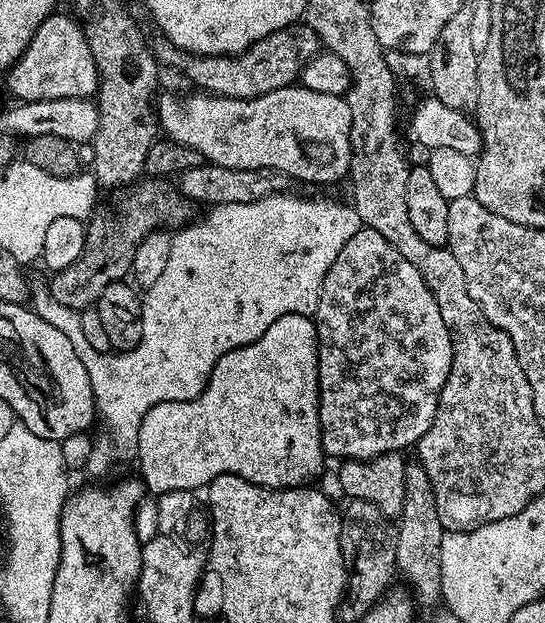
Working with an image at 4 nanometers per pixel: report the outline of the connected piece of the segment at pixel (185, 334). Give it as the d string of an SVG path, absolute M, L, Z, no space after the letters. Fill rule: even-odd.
M284 192L282 194L274 194L273 196L265 196L261 200L253 200L249 204L221 204L220 206L213 206L206 211L208 214L200 222L195 220L182 228L176 229L171 234L169 261L161 272L161 277L151 286L146 287L145 293L142 295L143 335L133 350L120 350L108 353L95 351L89 346L81 330L80 311L73 308L65 308L65 304L53 300L50 293L47 292L37 295L35 302L33 298L35 313L41 316L41 320L53 324L53 328L57 328L61 332L65 332L65 336L69 336L69 340L73 344L77 356L81 356L81 364L85 364L85 372L89 372L89 384L93 388L93 396L95 397L95 413L101 426L103 422L108 436L111 437L111 458L113 461L127 462L135 458L137 432L141 428L141 420L145 416L145 412L149 412L149 408L153 408L162 402L188 402L189 400L193 400L206 388L217 360L221 360L221 356L225 356L245 344L253 344L253 340L257 340L262 336L265 328L269 328L269 324L273 324L273 320L281 320L281 316L285 316L286 314L314 315L319 303L319 297L321 296L323 281L333 264L333 260L337 260L337 252L341 252L341 248L345 248L345 244L349 244L352 236L360 230L361 223L354 205L346 204L347 206L342 206L341 203L330 202L327 198L298 198L297 195L291 193Z

